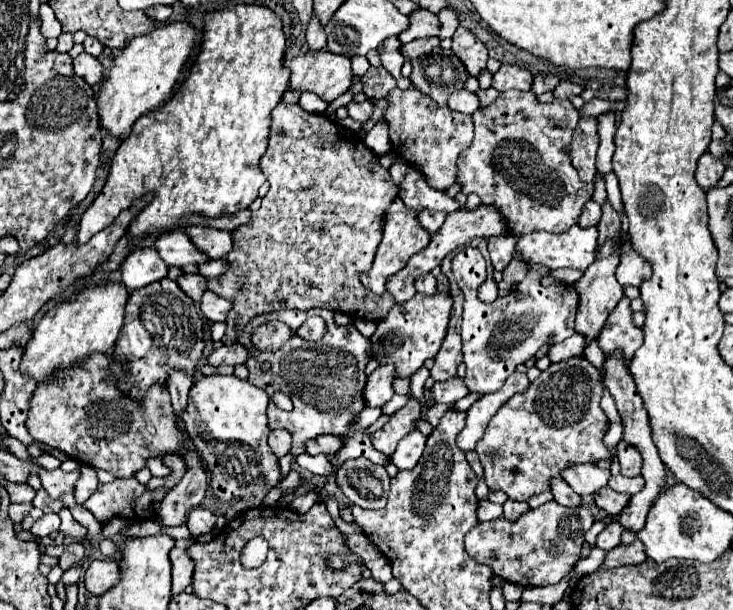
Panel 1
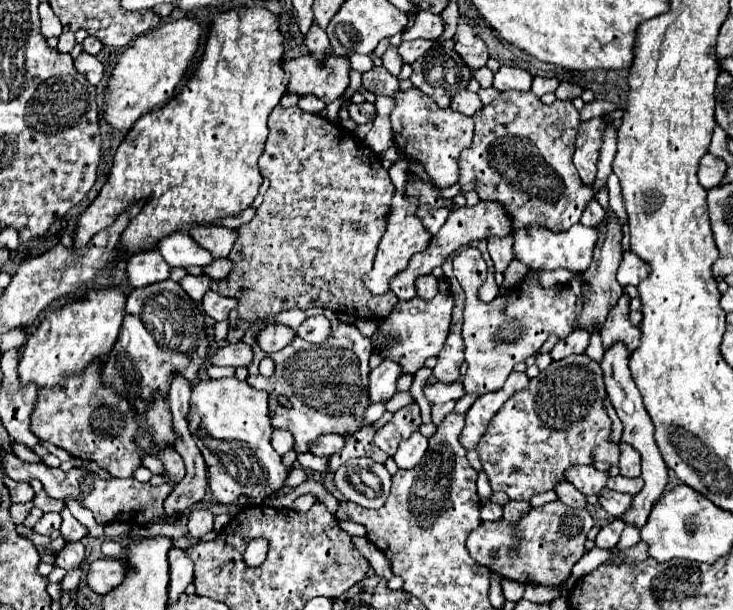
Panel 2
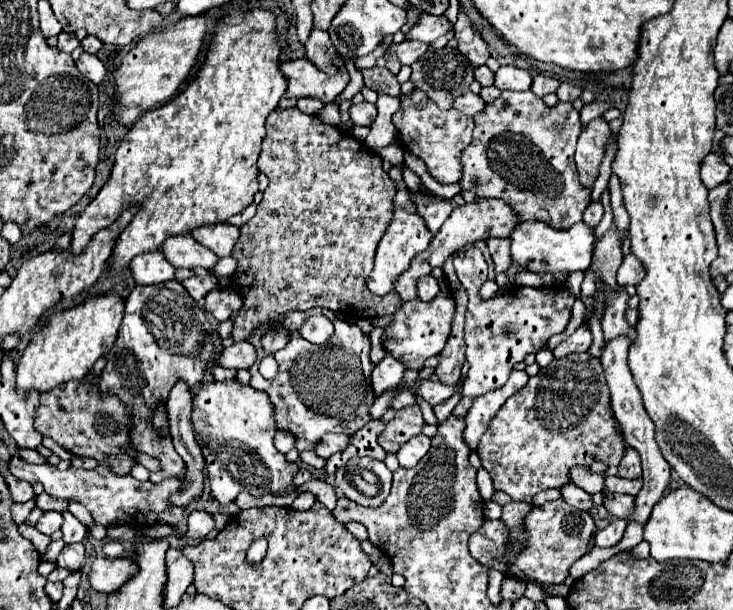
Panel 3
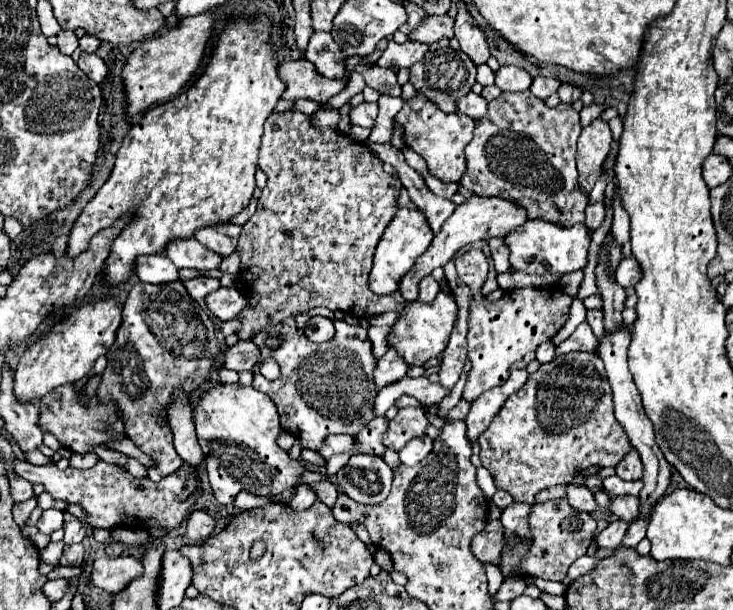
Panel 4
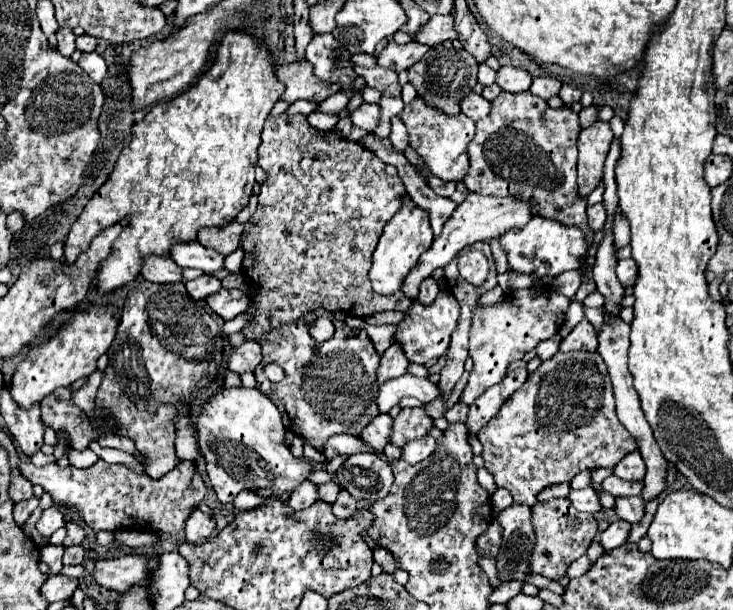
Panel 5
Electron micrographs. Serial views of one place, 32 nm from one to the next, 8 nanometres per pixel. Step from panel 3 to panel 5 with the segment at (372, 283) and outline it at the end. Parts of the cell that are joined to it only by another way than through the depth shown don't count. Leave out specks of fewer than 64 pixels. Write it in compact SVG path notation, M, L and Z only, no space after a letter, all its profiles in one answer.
M414 202L404 204L394 218L386 224L380 242L374 250L374 258L372 258L372 270L370 270L370 282L372 288L376 288L378 294L394 294L400 290L406 274L416 266L418 258L422 252L426 252L432 244L432 228L428 222L428 212L418 208Z

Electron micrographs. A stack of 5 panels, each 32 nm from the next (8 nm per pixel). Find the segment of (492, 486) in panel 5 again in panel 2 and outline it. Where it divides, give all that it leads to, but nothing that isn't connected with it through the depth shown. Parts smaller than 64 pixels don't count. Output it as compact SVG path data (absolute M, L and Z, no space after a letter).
M483 470L478 473L476 484L477 484L477 494L480 497L480 499L489 500L493 491L488 482L486 473Z

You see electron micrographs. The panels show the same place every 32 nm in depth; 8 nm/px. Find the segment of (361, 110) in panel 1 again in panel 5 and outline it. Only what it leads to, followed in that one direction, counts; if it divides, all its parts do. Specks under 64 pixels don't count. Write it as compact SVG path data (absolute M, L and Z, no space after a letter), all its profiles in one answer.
M366 102L350 114L352 124L360 126L368 132L372 132L378 126L378 118L380 118L380 106L378 104L366 104Z

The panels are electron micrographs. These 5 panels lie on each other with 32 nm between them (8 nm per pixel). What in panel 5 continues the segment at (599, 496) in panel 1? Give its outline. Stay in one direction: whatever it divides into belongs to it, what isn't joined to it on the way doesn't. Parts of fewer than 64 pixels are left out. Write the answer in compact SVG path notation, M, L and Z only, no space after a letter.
M628 496L628 498L616 498L616 504L614 504L614 510L618 514L618 518L634 524L634 522L640 522L642 516L644 516L644 502L640 496Z

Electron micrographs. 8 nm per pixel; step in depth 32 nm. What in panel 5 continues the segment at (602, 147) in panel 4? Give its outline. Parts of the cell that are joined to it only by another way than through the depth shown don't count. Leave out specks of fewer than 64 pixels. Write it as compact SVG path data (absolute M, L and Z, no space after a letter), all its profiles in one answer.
M596 120L584 128L578 138L578 190L588 196L602 180L602 166L612 144L612 130L608 122Z

